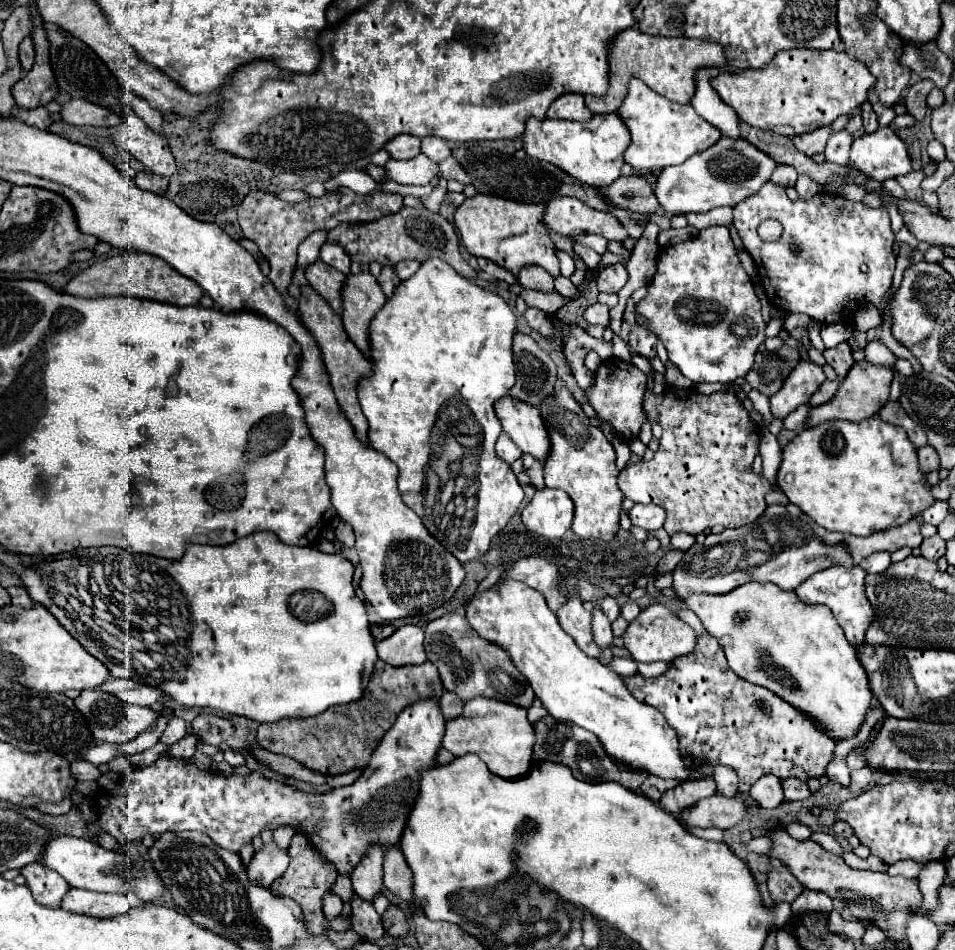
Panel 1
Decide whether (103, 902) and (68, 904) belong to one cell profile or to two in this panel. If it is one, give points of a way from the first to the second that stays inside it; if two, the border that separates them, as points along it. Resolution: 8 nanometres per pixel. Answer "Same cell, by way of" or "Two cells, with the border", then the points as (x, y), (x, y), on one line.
Same cell, by way of (86, 902)

